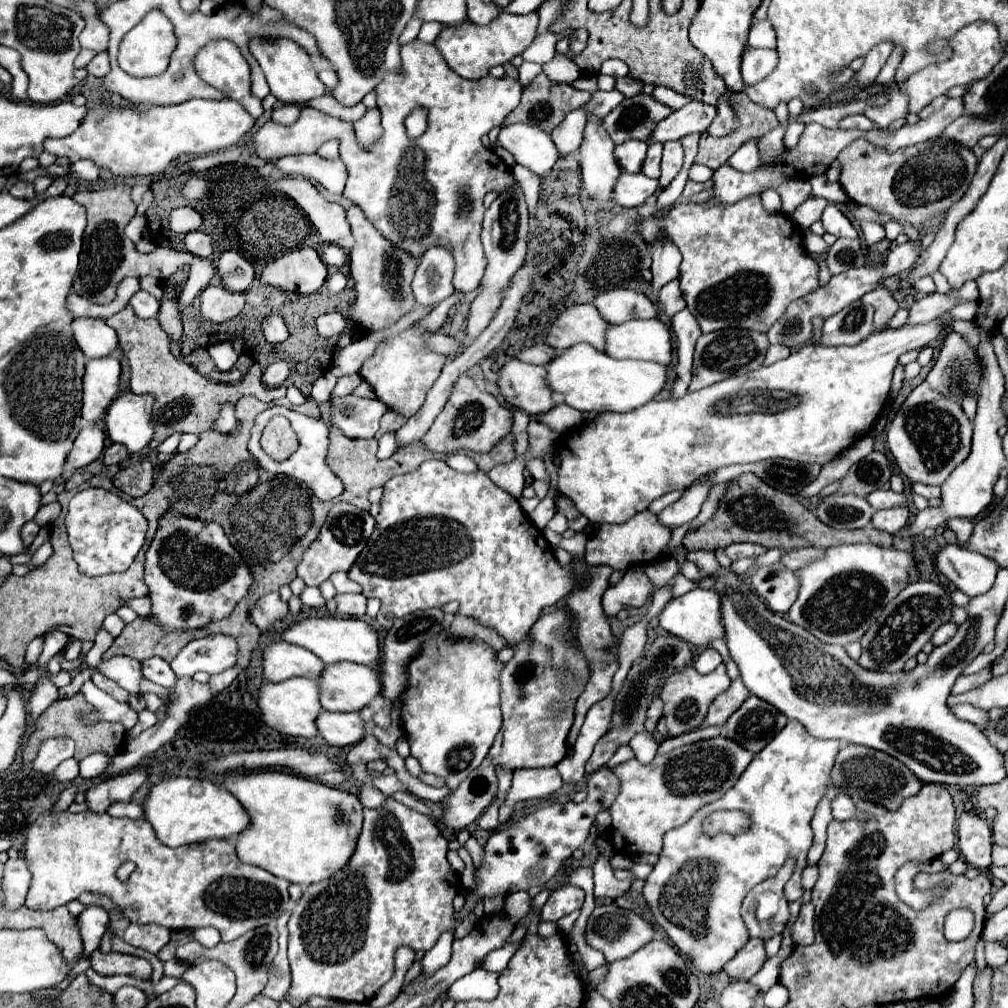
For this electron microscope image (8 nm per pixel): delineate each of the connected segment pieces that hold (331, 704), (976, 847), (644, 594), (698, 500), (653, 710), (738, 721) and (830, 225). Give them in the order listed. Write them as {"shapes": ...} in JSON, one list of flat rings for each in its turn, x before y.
{"shapes":[[[329,664,319,684,321,704,329,712,357,712,381,694,379,672,363,664]],[[961,812,959,824,959,852,975,868,987,868,991,864,991,828,989,822,971,812]],[[629,568,619,584,605,590,603,610,607,616,615,616,623,608,639,608,647,604,647,600,653,596,653,590,653,584,643,572]],[[697,480,695,484,691,484,689,490,683,492,681,500,677,500,675,504,667,506,657,518,663,526,667,528,677,528,677,526,683,526,683,524,689,524,701,510,701,504,705,502,705,496,709,494,709,488,711,488,711,482,709,480]],[[655,698,653,704,651,704,649,710,647,710,647,722,645,722,645,728,647,728,647,730,651,730,651,732,655,730,657,722,659,722,659,718,661,718,661,710,663,710,663,704,661,704,659,698]],[[749,696,741,708,729,716,721,734,745,750,757,754,775,738,775,734,785,724,787,718,777,708,757,696]],[[827,204,827,208,821,214,821,224,823,224,825,232,829,232,837,238,857,238,857,230,835,204]]]}

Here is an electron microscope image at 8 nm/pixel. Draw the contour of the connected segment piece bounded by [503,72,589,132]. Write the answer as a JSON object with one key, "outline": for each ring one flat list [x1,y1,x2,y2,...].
{"outline":[[543,72,523,90,519,106,505,118,505,126,527,122,551,132,565,114,589,102,587,90,575,90,573,86,553,84]]}

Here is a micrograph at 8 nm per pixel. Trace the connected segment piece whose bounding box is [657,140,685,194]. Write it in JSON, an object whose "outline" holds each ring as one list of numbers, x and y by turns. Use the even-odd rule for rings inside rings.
{"outline":[[679,140,665,142,663,160,661,160,661,178,659,178,657,194,661,194,671,184,671,180,679,174,681,166,683,166,683,158,685,158,685,152,683,152,683,146,681,146]]}

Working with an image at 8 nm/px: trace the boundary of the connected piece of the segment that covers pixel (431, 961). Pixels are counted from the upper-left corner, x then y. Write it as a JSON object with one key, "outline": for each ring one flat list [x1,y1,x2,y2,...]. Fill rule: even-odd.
{"outline":[[445,932,437,944,425,952,421,960,421,974,423,976,433,976,445,962,449,962,451,956,451,944,453,944,453,932]]}

